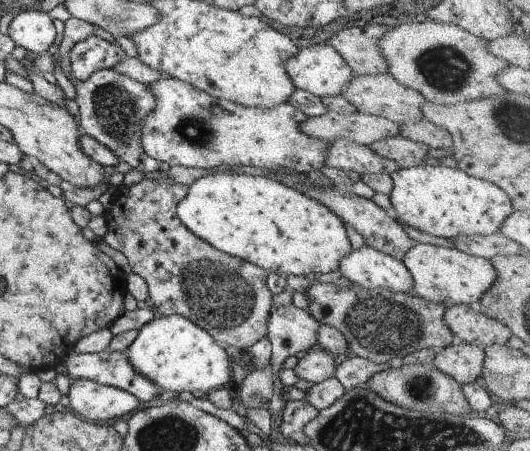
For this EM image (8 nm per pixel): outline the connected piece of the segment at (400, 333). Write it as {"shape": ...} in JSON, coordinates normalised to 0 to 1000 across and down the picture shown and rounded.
{"shape":[[[592,625],[583,632],[574,654],[579,659],[583,681],[579,687],[604,718],[621,721],[638,729],[655,747],[662,787],[679,789],[708,807],[732,812],[732,800],[743,792],[766,792],[785,776],[815,772],[830,778],[858,761],[860,747],[840,714],[843,685],[838,672],[817,674],[796,659],[775,656],[758,647],[738,647],[730,641],[709,639],[692,643],[675,632],[634,634],[625,627]]]}

